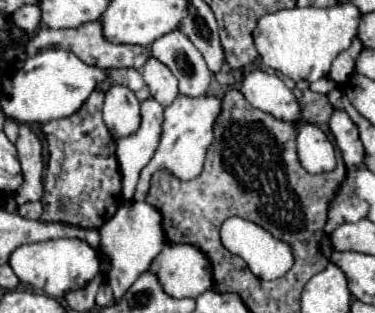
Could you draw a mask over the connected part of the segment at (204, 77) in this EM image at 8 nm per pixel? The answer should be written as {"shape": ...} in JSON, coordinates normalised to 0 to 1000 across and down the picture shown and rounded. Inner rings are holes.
{"shape":[[[464,96],[437,121],[421,121],[405,141],[405,179],[459,224],[459,236],[480,262],[475,281],[485,307],[528,313],[549,300],[565,236],[539,173],[480,96]]]}

